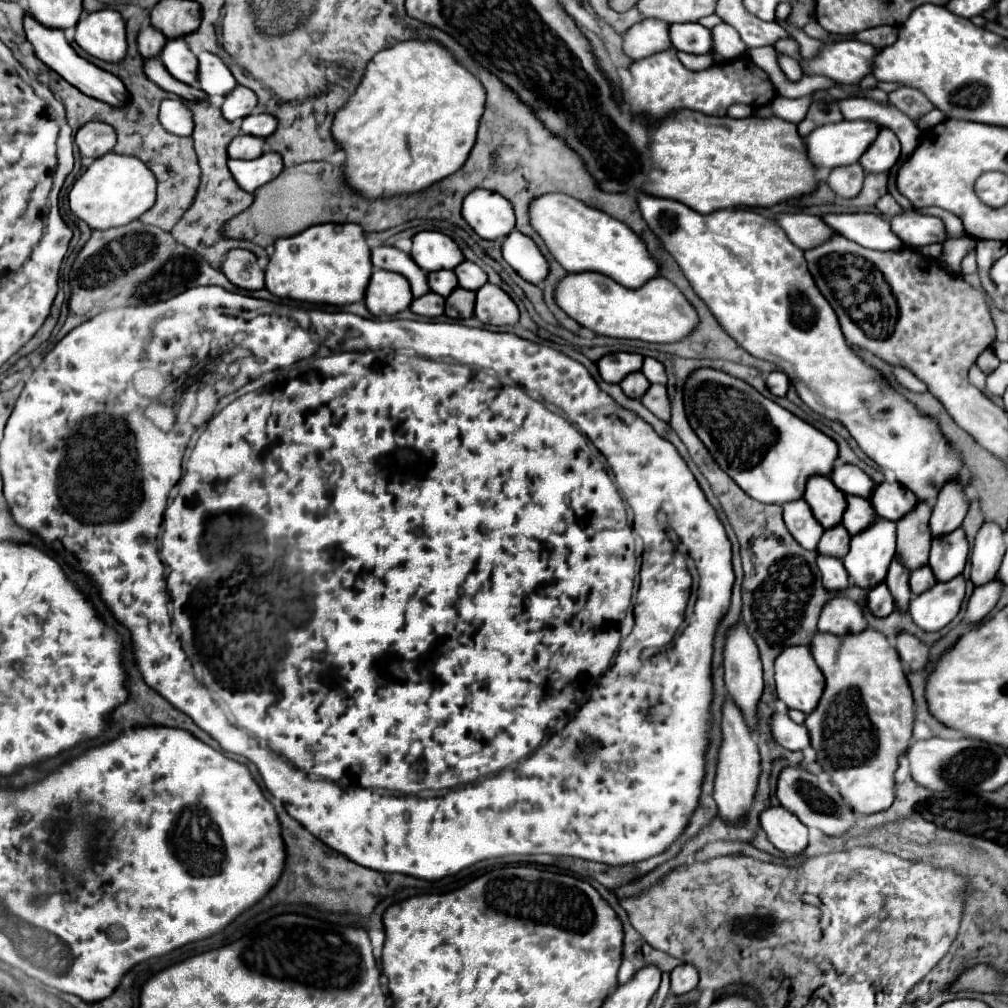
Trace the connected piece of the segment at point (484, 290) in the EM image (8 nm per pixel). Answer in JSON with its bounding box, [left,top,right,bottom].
[475,284,517,326]

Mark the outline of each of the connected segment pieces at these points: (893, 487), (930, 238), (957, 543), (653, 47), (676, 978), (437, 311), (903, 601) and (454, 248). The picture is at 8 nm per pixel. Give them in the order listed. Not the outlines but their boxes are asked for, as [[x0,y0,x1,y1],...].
[[871,482,917,520],[891,210,947,248],[929,528,969,582],[623,18,671,60],[671,964,699,994],[409,292,445,318],[885,556,911,610],[411,230,465,272]]

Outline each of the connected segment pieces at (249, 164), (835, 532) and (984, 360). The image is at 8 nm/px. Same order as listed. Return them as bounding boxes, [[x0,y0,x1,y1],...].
[[229,152,283,192],[817,524,851,558],[977,346,999,374]]

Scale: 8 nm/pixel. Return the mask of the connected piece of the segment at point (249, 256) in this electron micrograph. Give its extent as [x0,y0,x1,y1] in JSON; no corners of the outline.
[221,250,265,290]

